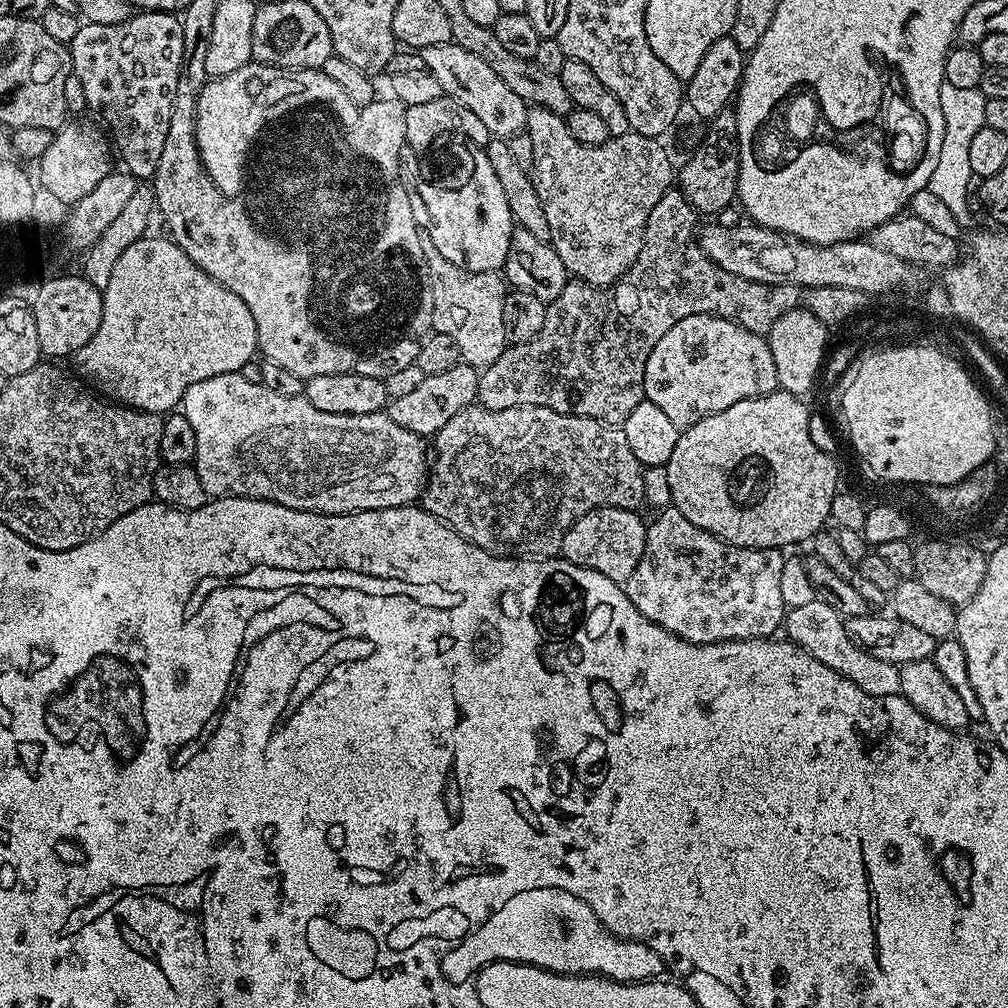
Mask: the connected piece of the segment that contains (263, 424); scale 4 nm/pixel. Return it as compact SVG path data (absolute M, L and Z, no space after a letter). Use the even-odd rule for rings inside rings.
M239 372L218 374L214 378L206 378L202 382L194 382L186 390L182 401L182 411L194 430L196 443L196 458L194 467L205 497L219 498L222 496L248 496L251 500L272 500L287 508L294 508L297 512L321 512L327 516L341 516L351 512L365 512L379 508L402 508L421 499L421 493L426 483L426 458L424 462L425 437L414 434L410 430L402 430L396 422L390 419L387 411L374 414L326 414L310 402L303 395L287 396L278 394L278 390L270 390L264 384L255 384L242 378Z

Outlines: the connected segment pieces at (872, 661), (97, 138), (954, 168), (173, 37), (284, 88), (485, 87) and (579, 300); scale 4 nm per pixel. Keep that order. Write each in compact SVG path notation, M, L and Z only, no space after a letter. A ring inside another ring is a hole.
M818 598L806 606L787 609L782 628L787 639L793 644L806 650L814 658L818 658L818 662L830 666L830 670L854 682L854 686L866 690L866 694L871 696L900 695L902 686L900 665L882 662L882 658L878 658L873 652L857 644L856 639L848 632L847 623L837 614L834 606L826 606L826 602Z
M65 123L64 127L53 135L50 150L46 150L46 154L42 154L38 162L39 187L43 191L45 188L54 199L61 200L64 206L79 205L81 203L79 200L86 199L111 174L112 160L114 164L113 145L95 123L92 123L93 125L72 123Z
M949 84L942 86L940 97L942 98L942 118L944 119L942 151L938 153L938 166L934 166L934 174L930 174L930 182L926 187L949 207L961 229L968 230L972 224L972 208L968 205L968 191L971 190L972 183L974 183L970 170L970 142L973 141L974 134L978 134L978 130L984 128L988 99L980 93L979 88L965 90Z
M140 10L114 26L81 23L70 45L72 70L82 82L87 111L93 112L97 116L95 119L110 133L119 163L121 160L128 167L129 174L137 176L140 182L151 181L156 175L158 158L162 158L162 146L166 142L166 130L170 130L170 110L174 110L184 45L180 22L181 17L170 12Z
M255 62L242 66L242 70L234 70L234 74L209 79L196 103L196 145L214 186L218 186L222 194L236 192L241 157L253 133L265 120L314 96L332 98L338 94L334 90L338 90L338 86L319 68L275 68Z
M455 42L426 46L419 49L418 54L423 58L425 68L431 70L434 78L438 78L441 93L474 110L493 137L507 138L525 131L529 105L518 98L518 94L514 94L514 90L510 90L510 86L506 86L506 82L502 82L502 78L498 78L498 74L494 74L486 62L482 62L482 58L470 54L470 50L462 50L462 46Z
M669 190L660 199L658 206L654 206L654 210L650 210L650 218L648 219L647 226L644 228L642 250L635 262L628 267L626 275L620 277L616 283L607 286L593 286L585 284L582 280L573 279L564 287L562 294L558 294L558 298L547 301L544 309L542 330L538 330L538 334L534 334L534 338L530 338L526 342L513 344L505 348L502 355L498 358L498 362L494 362L489 368L483 369L480 372L478 394L476 395L478 404L490 410L506 410L507 407L526 407L528 405L549 407L551 410L557 411L560 415L589 416L592 419L598 419L610 425L620 426L623 425L624 420L630 414L630 410L634 410L634 406L638 406L640 401L644 399L646 358L650 354L650 350L658 342L658 338L662 338L662 334L666 334L666 330L670 330L670 326L674 326L674 322L682 322L682 318L693 316L694 314L711 312L727 320L736 321L737 324L740 324L746 330L766 334L772 329L774 322L778 322L778 318L782 318L782 314L786 314L790 309L797 307L801 303L800 295L802 295L802 292L797 285L750 282L746 278L738 278L738 274L730 274L726 270L722 270L722 266L714 263L700 249L696 219L698 219L698 213L695 208L690 206L690 202L686 202L684 195L679 190Z

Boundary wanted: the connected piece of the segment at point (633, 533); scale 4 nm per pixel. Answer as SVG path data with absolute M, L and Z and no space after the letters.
M594 508L583 514L576 522L565 530L560 552L563 559L590 570L598 570L598 574L606 574L606 578L623 582L634 574L634 566L638 566L638 558L642 558L642 550L646 546L648 533L645 521L640 521L641 513L630 509Z

